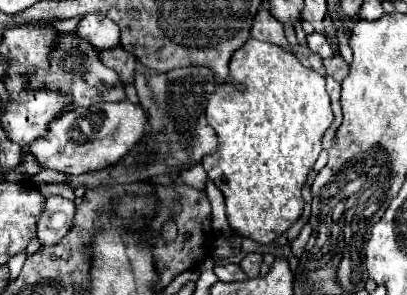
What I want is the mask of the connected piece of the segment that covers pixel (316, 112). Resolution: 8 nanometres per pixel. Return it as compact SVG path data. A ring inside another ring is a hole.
M248 39L244 47L240 47L234 55L232 55L232 61L230 61L230 81L224 83L224 85L218 85L216 91L212 93L212 97L208 99L208 107L206 107L206 119L208 119L208 125L216 131L216 137L218 137L218 149L214 155L208 155L202 159L202 167L204 171L208 173L210 181L222 191L224 195L224 201L226 201L226 217L228 217L228 223L232 227L232 231L240 237L248 237L260 245L268 245L272 241L276 241L280 235L284 235L292 223L300 217L302 213L302 205L304 205L304 199L302 199L302 187L306 183L306 177L312 169L312 165L316 163L322 147L320 147L320 139L324 135L324 131L330 127L330 123L334 121L334 115L332 115L332 109L330 109L330 97L326 93L326 83L324 83L324 77L320 73L314 73L312 69L306 69L290 51L286 49L280 49L276 45L268 45L264 41L256 41L256 39Z

